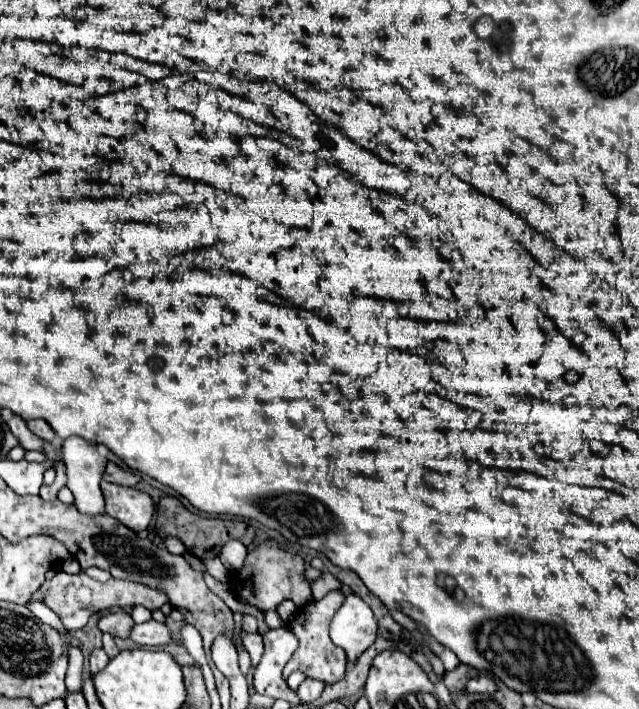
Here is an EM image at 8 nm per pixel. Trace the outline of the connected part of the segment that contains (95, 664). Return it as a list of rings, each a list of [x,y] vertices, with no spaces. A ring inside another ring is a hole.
[[[94,649],[90,655],[90,673],[96,675],[98,671],[102,671],[108,665],[108,657],[104,653],[104,649]]]

